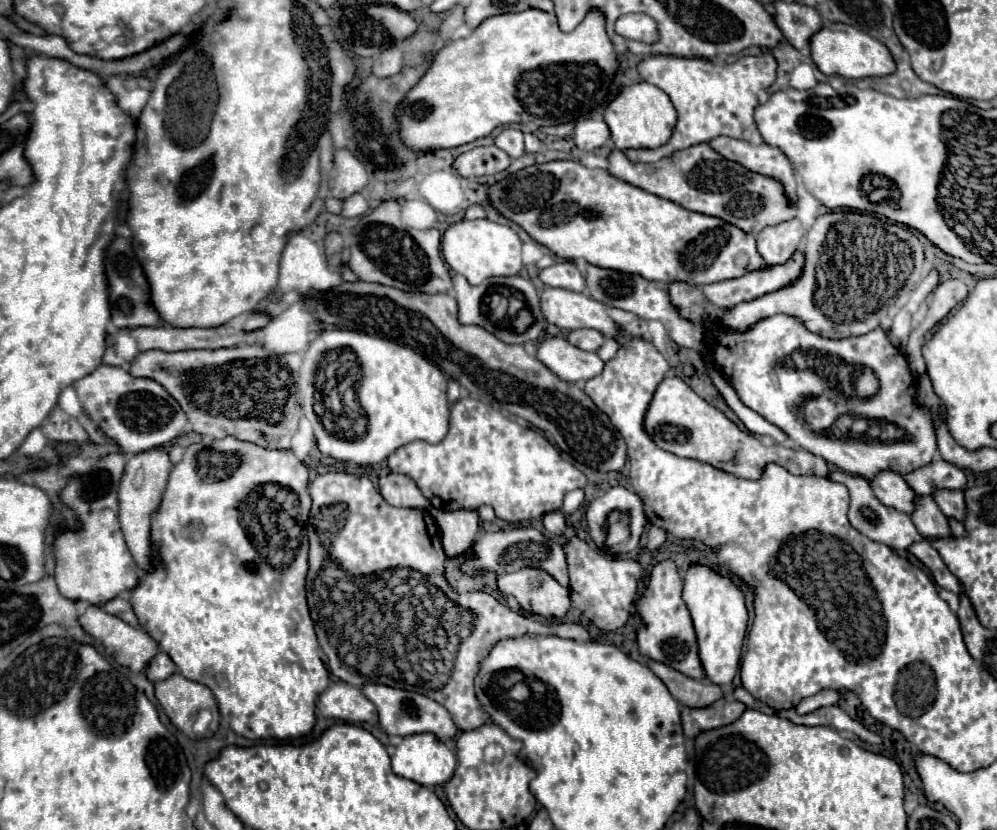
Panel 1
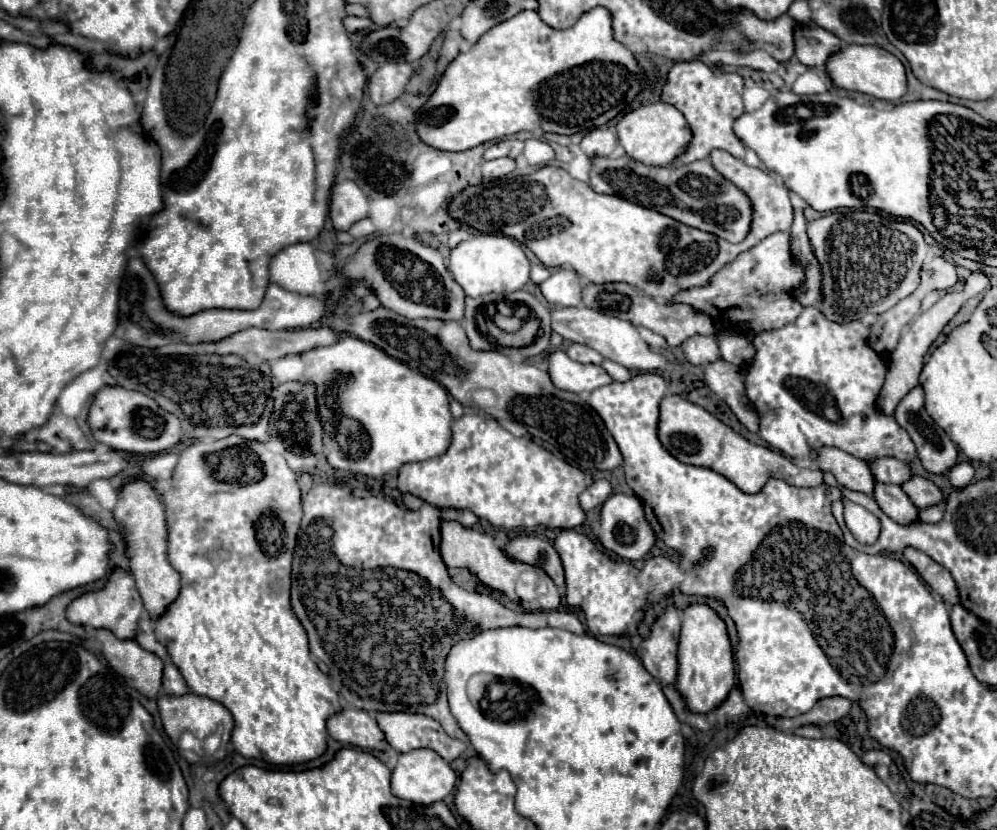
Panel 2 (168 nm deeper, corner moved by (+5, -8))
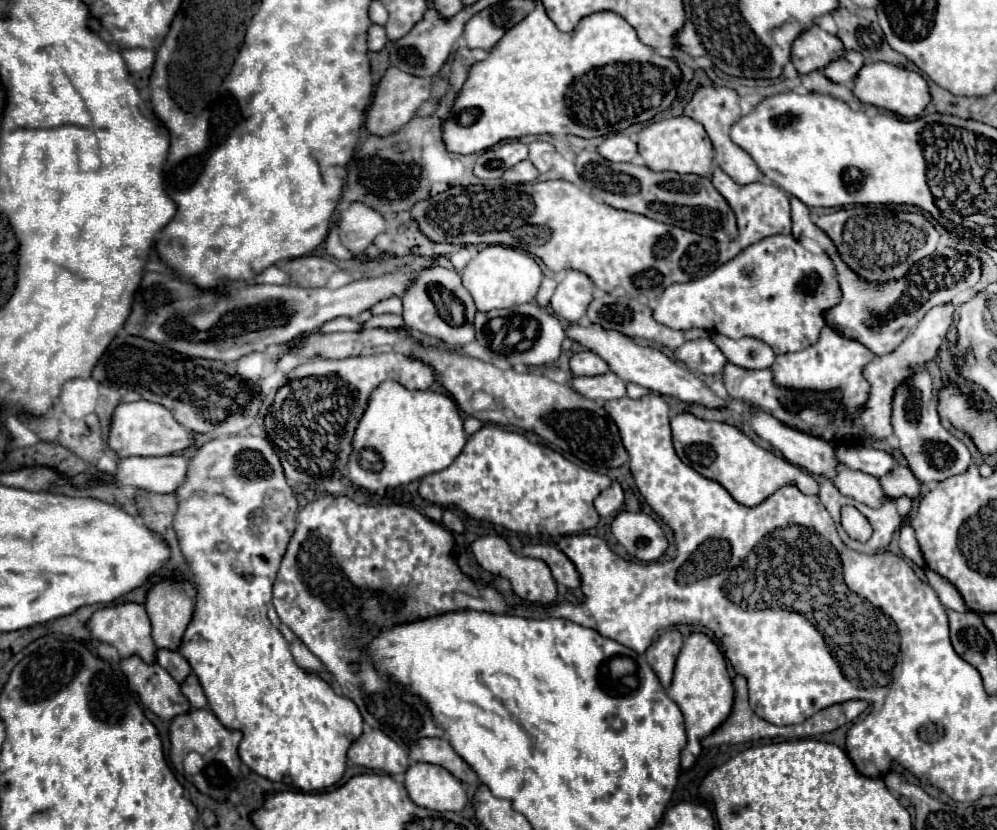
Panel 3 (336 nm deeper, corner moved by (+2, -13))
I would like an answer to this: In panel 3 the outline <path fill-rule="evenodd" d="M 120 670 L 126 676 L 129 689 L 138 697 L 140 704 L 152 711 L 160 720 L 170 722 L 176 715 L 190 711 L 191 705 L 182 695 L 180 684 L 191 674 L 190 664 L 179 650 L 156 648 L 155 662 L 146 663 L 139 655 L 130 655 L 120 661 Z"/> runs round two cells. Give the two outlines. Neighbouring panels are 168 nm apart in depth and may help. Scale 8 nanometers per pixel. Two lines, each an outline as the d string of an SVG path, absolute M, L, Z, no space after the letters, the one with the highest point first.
M156 648L155 662L158 662L177 681L182 683L184 678L191 674L190 664L182 657L179 650Z
M130 655L120 661L120 670L126 676L129 689L140 704L152 711L160 720L170 722L176 715L190 711L191 705L182 695L180 684L158 662L146 663L139 655Z

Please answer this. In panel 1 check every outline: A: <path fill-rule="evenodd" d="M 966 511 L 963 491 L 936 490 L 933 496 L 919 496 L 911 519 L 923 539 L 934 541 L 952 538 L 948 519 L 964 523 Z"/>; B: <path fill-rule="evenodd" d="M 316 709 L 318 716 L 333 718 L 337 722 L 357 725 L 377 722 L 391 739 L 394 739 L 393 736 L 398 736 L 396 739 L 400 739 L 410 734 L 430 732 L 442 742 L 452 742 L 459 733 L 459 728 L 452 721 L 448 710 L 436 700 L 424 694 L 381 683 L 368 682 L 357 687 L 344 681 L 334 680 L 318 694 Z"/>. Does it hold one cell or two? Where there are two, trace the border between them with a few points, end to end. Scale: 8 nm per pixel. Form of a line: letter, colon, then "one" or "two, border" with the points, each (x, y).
A: two, border (933, 496), (937, 507), (949, 518)
B: two, border (359, 687), (359, 691), (375, 707), (377, 721)

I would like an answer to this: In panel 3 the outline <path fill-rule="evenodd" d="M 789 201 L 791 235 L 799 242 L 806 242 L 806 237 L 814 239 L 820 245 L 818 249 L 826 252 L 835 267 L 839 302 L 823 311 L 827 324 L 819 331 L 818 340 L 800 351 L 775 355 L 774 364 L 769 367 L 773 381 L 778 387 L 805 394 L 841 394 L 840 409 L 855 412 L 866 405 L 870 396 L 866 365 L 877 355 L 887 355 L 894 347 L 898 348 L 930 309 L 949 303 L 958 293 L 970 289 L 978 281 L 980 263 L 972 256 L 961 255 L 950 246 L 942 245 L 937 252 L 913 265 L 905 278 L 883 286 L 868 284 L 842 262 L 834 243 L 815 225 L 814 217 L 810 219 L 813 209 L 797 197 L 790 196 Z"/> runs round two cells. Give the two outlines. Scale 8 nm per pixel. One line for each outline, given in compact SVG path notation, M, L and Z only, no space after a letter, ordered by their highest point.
M790 196L791 235L799 242L814 239L820 251L826 252L835 267L836 280L839 286L839 302L834 307L823 311L824 320L830 327L844 337L854 339L870 349L874 355L887 355L898 348L909 332L924 318L926 312L944 303L952 301L958 293L970 289L980 275L980 263L972 256L962 254L942 245L937 252L921 259L910 268L909 274L898 281L885 283L883 286L868 284L858 278L846 263L839 258L838 251L828 235L815 225L814 217L810 219L813 209L804 205L797 197Z
M825 324L819 331L818 340L800 351L775 355L774 364L769 368L778 387L805 394L841 394L840 409L855 412L869 399L870 383L866 380L865 367L876 356L862 343L838 334Z

